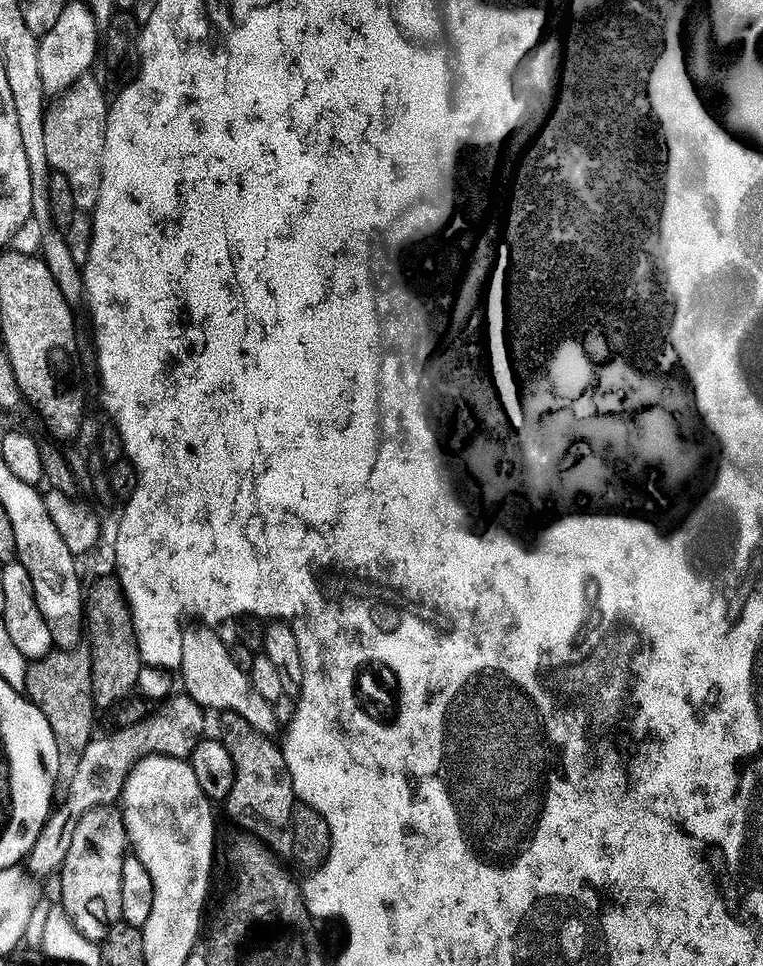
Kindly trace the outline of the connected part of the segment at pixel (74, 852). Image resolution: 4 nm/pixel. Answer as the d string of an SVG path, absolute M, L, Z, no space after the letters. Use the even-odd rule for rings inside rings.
M112 802L98 804L79 818L60 872L59 903L84 937L103 942L109 928L122 920L123 862L130 852L128 831L123 811Z

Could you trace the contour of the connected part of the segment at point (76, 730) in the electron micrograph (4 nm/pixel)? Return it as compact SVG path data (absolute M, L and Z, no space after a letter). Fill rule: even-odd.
M47 664L29 667L26 695L40 707L42 714L46 714L46 722L50 722L54 730L54 738L58 742L57 775L71 780L78 774L78 764L86 754L86 746L90 746L94 739L92 723L96 720L98 705L92 695L92 673L88 670L84 673L60 672L58 665Z

